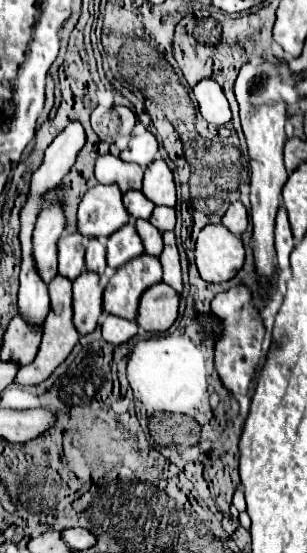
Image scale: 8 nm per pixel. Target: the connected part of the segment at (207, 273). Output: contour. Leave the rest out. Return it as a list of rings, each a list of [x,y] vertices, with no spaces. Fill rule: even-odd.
[[[206,225],[196,241],[196,265],[206,283],[224,283],[232,279],[244,265],[246,249],[242,237],[232,235],[224,225]]]

